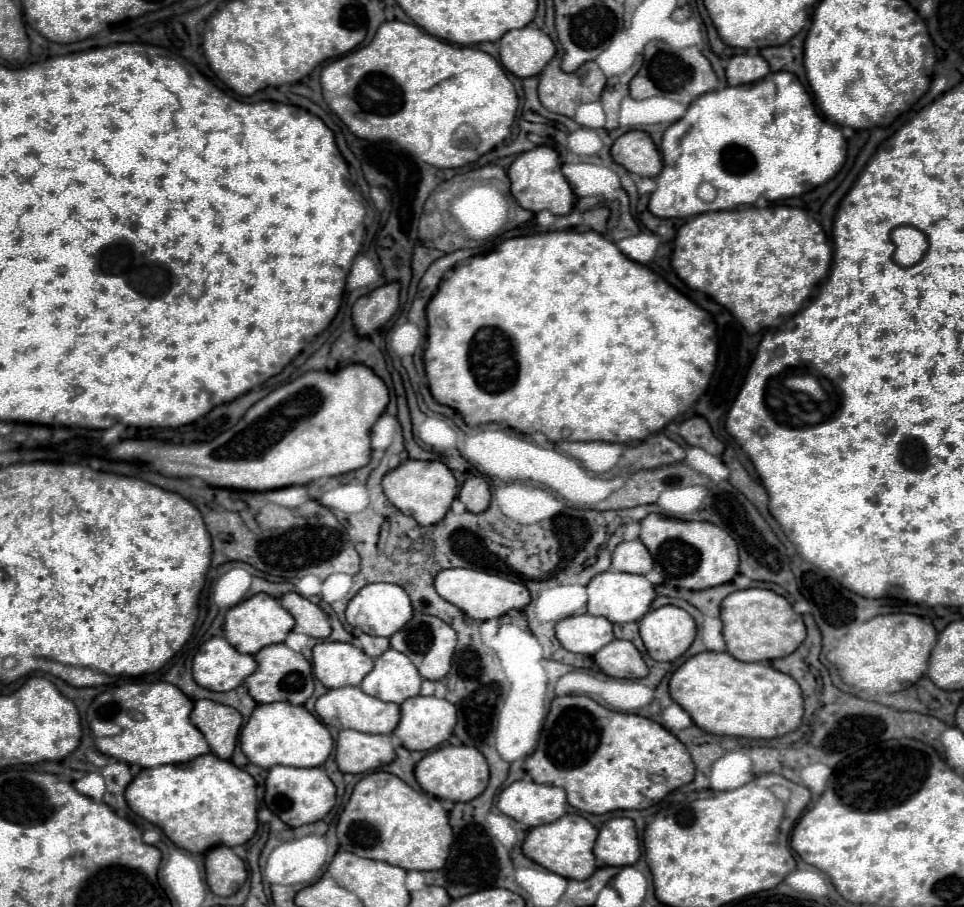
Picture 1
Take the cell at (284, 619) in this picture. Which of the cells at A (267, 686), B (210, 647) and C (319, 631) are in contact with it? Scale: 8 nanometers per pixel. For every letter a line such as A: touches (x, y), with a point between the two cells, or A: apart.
A: touches (269, 645)
B: touches (234, 647)
C: touches (289, 613)

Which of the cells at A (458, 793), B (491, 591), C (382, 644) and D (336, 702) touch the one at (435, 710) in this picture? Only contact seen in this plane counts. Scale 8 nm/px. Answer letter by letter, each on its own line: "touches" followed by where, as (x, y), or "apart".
A: touches (438, 746)
B: apart
C: apart
D: touches (398, 720)

